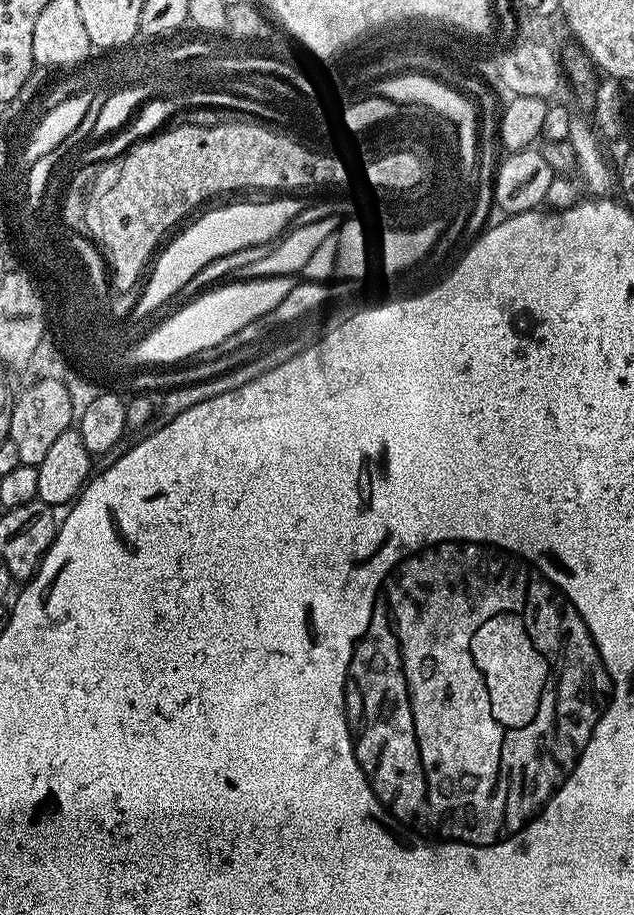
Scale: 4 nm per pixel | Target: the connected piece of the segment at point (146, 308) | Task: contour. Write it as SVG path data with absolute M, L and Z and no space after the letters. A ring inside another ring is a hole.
M272 207L264 208L228 208L228 212L212 212L208 220L200 220L192 232L184 232L168 252L164 252L164 260L160 260L160 268L156 268L156 276L152 276L152 284L148 284L144 301L139 311L143 321L151 317L167 300L172 300L203 267L215 259L222 258L238 250L246 250L250 246L258 246L268 241L275 241L281 233L276 210Z

